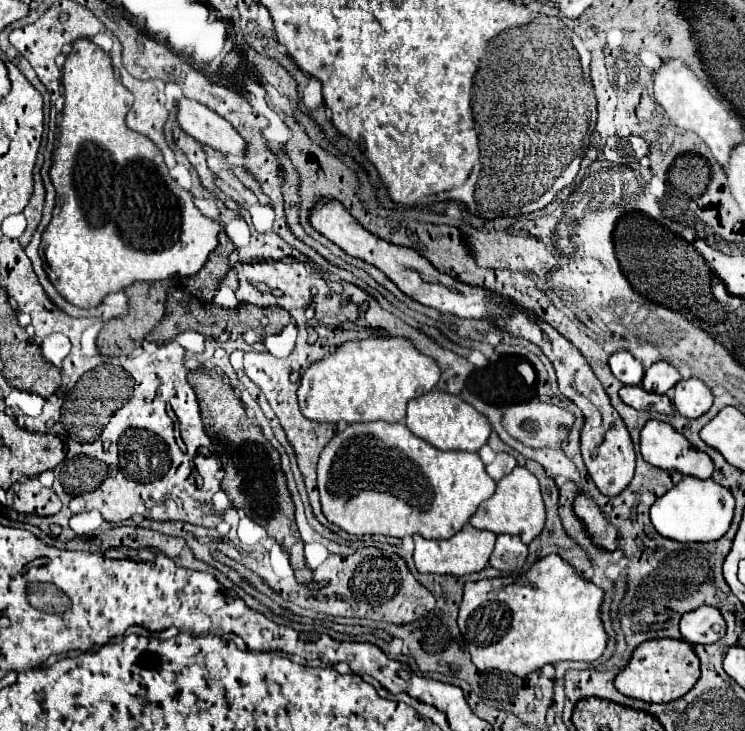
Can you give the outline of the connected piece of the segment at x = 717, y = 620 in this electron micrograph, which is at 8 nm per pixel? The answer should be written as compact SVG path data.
M701 606L683 614L681 634L689 644L713 644L725 636L725 620L713 606Z

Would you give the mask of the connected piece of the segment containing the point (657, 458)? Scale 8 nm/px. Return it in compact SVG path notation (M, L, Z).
M649 420L645 424L645 428L641 430L641 456L645 458L645 462L649 462L657 468L677 470L683 476L693 476L693 478L705 480L705 478L711 478L711 474L713 474L711 458L705 452L691 446L691 442L683 434L679 434L671 424L665 424L659 420Z

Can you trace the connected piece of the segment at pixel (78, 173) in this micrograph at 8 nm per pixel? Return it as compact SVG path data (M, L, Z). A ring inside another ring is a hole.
M85 38L77 40L73 44L71 54L65 60L61 82L63 82L63 88L65 88L63 90L65 92L65 106L63 106L63 116L61 116L61 124L59 124L59 144L53 152L53 166L51 166L51 172L49 172L51 182L55 186L55 192L57 192L57 204L55 204L55 210L53 210L53 220L47 226L47 230L43 232L43 240L41 240L41 250L43 250L45 262L49 266L47 276L49 276L51 284L55 286L55 290L67 302L71 302L79 308L95 308L107 294L119 292L119 290L131 286L133 282L155 282L155 280L167 280L167 278L173 278L173 276L193 276L193 274L197 274L203 268L203 264L207 262L209 252L213 252L215 246L217 246L217 234L221 230L221 224L203 216L195 208L193 196L187 190L183 190L169 176L169 170L163 162L161 150L147 136L141 136L139 132L133 132L125 126L125 114L129 112L129 102L133 102L133 96L115 78L111 58L99 46L95 46L93 42L89 42Z

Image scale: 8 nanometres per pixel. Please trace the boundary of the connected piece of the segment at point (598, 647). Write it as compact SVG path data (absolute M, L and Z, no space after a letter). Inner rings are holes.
M557 554L543 558L541 562L533 564L525 574L521 576L503 576L503 578L491 578L491 580L479 580L479 582L467 582L465 584L465 592L463 592L463 602L459 608L459 630L461 636L465 640L467 650L471 652L471 660L479 670L501 670L501 672L511 672L517 674L521 678L525 678L529 672L545 666L545 664L555 664L561 660L583 660L583 662L593 662L597 660L607 644L607 634L603 630L601 618L599 618L599 606L603 600L603 590L591 582L587 582L585 578L581 578L581 574L577 574L573 570L573 566L569 566L567 562L561 562L561 558L557 558Z

